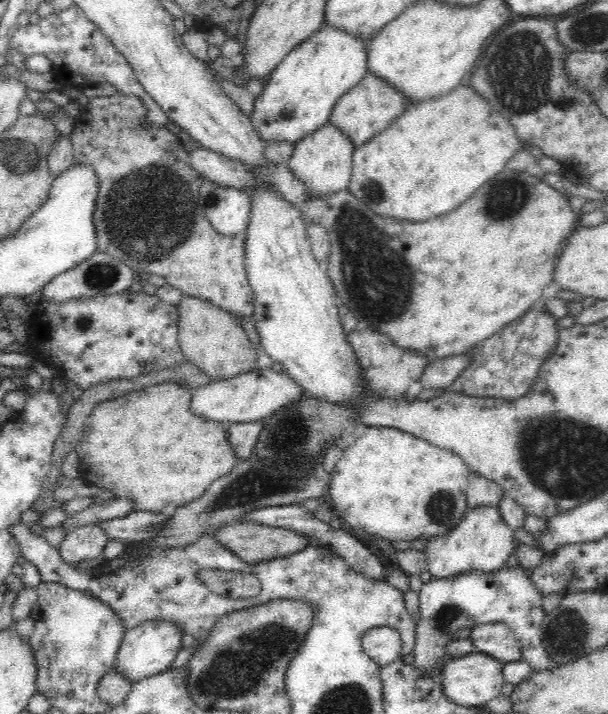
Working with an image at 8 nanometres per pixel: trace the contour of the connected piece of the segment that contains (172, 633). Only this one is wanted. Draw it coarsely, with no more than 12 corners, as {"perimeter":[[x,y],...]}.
{"perimeter":[[168,621],[126,630],[112,671],[132,683],[166,671],[182,634]]}

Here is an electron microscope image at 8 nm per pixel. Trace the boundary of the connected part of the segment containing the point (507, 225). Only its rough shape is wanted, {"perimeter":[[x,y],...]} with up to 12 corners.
{"perimeter":[[198,146],[201,179],[322,226],[356,329],[428,362],[537,306],[578,227],[505,166],[456,210],[382,217],[286,164]]}

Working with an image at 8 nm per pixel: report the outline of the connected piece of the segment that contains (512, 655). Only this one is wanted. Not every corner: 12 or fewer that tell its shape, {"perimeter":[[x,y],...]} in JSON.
{"perimeter":[[504,623],[471,628],[478,653],[501,663],[521,658],[521,644]]}

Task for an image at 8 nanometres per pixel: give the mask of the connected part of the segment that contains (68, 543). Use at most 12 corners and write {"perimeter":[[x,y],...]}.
{"perimeter":[[96,523],[66,532],[56,549],[74,565],[101,556],[106,533]]}

